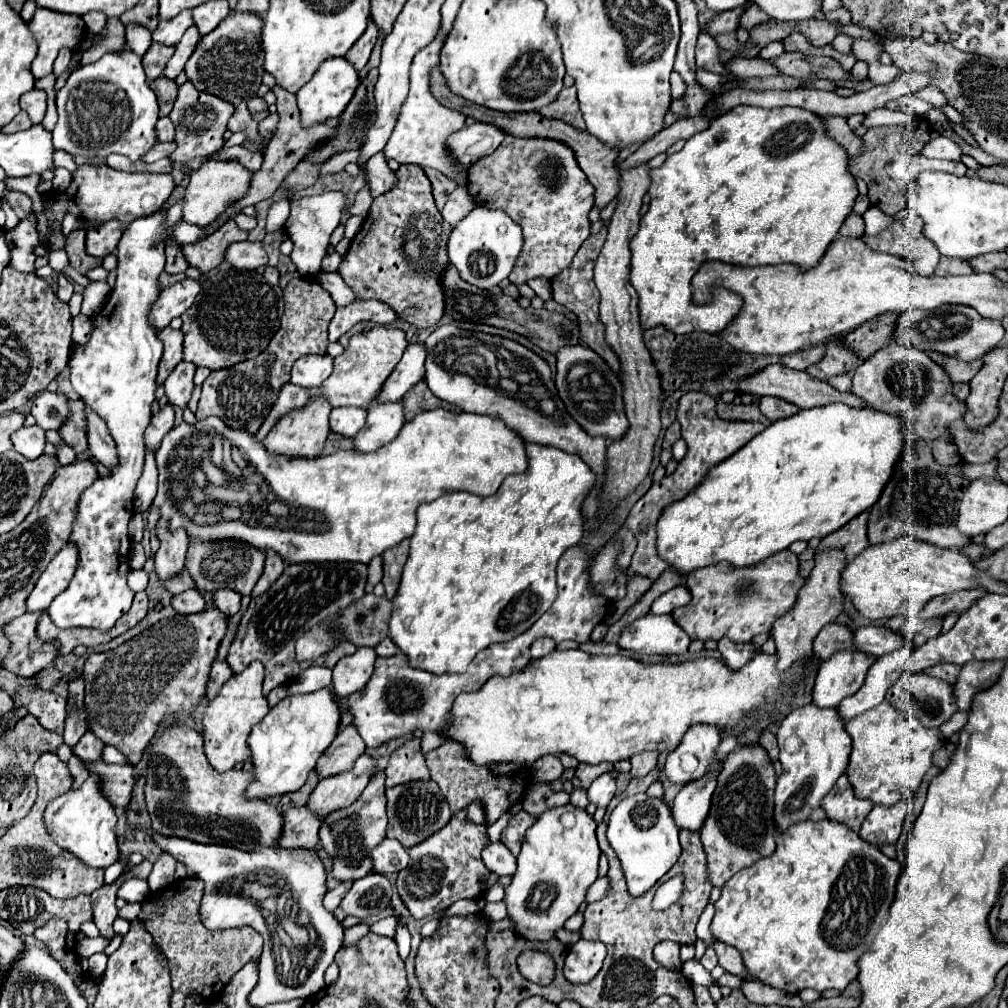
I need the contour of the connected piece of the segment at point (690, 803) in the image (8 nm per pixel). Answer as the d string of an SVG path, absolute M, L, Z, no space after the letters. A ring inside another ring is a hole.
M706 774L704 778L698 778L696 782L688 782L676 796L672 816L678 828L686 830L700 830L704 824L708 810L710 810L710 798L716 788L716 774Z

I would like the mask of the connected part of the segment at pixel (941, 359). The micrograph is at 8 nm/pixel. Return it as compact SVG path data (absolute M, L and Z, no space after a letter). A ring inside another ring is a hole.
M932 352L930 358L944 368L944 372L948 374L948 378L952 378L952 382L970 382L970 378L976 376L976 372L982 368L982 358L974 362L962 362L940 352Z

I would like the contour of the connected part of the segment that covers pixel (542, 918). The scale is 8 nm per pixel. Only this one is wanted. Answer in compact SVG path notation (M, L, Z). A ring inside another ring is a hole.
M572 804L558 806L546 810L528 830L522 842L522 850L518 854L518 868L512 874L512 884L506 888L504 902L508 904L508 916L514 924L514 932L528 938L528 940L540 940L546 942L554 938L554 932L564 926L564 922L578 912L580 904L584 902L586 890L596 880L598 872L598 858L600 848L596 842L596 822L594 818ZM564 814L574 814L576 820L572 826L564 824ZM546 882L548 892L552 890L552 902L546 910L536 912L528 908L528 898L536 884Z

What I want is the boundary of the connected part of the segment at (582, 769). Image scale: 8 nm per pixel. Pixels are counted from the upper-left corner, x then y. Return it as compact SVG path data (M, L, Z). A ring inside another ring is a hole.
M602 762L602 764L596 764L596 766L586 766L586 764L580 764L578 768L576 768L576 776L578 776L578 780L582 782L582 788L586 790L600 774L604 774L604 772L612 772L614 770L614 766L612 764L608 764L608 762Z

